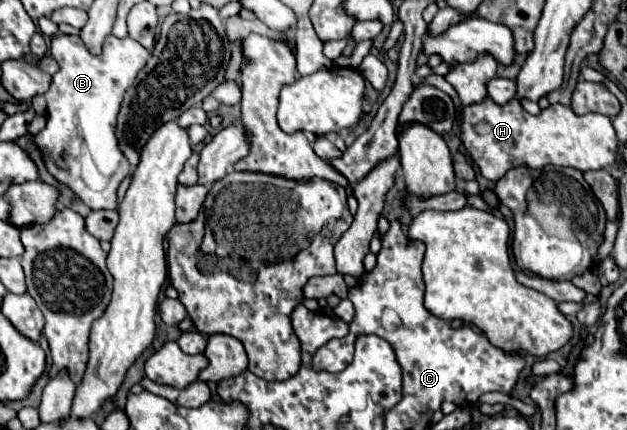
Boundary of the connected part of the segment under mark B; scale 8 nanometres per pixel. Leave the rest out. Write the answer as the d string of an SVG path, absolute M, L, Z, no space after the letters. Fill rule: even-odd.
M58 34L52 38L50 52L54 60L58 62L60 70L54 74L50 90L44 94L47 102L47 123L46 128L36 134L36 146L46 152L46 164L50 174L58 180L68 184L82 200L88 204L92 210L118 210L118 184L122 182L124 176L132 174L132 166L122 158L122 152L118 150L118 140L114 134L114 122L124 98L126 88L134 82L138 70L148 62L150 50L146 50L142 44L134 42L132 38L114 38L112 34L106 38L102 54L92 56L84 46L78 36L66 36ZM86 154L86 164L92 164L92 186L88 186L82 178L82 156Z

